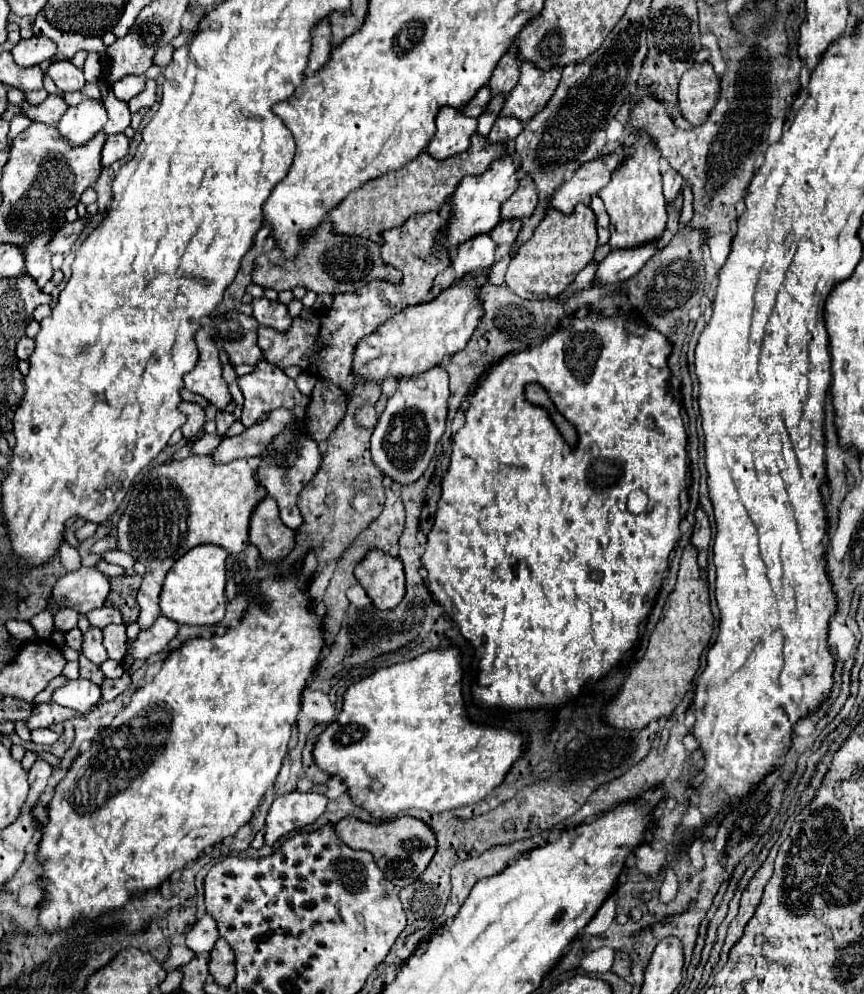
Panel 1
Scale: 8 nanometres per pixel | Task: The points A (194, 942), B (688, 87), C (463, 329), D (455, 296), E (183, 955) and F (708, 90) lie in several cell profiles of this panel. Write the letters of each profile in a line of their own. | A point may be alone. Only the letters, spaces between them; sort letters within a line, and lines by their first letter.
A
B F
C D
E

